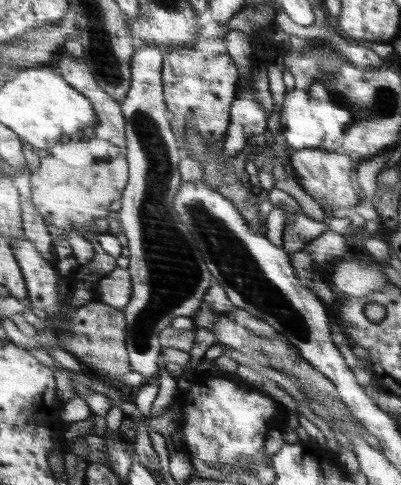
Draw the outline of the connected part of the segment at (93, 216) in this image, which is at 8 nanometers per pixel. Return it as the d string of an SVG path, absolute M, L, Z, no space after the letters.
M84 132L78 139L69 136L68 142L54 144L48 149L48 156L40 159L40 166L31 172L31 200L46 222L62 228L65 233L76 230L86 236L94 231L94 220L108 220L112 204L126 191L131 168L128 168L127 156L107 159L112 142L97 136L91 139Z

